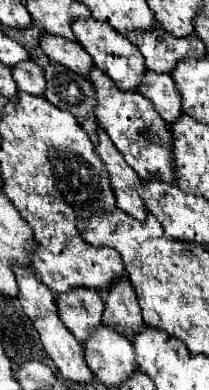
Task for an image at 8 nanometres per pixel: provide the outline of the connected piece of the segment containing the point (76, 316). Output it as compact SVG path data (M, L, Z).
M76 288L74 292L56 296L56 304L60 320L76 336L78 342L90 340L94 330L102 324L104 300L94 290Z

